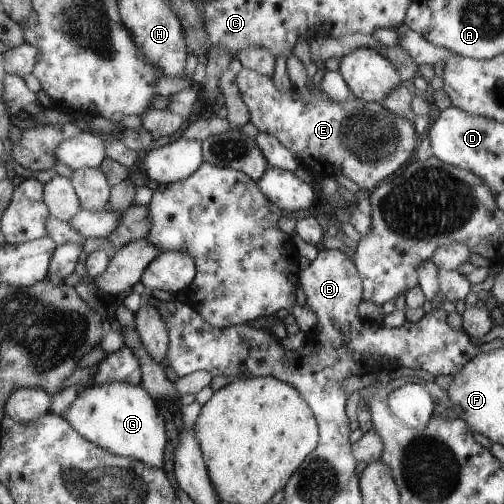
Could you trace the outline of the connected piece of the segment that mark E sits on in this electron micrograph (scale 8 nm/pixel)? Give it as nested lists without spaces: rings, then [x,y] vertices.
[[[246,68],[237,75],[237,86],[244,105],[249,111],[251,124],[258,130],[276,136],[280,143],[288,148],[302,166],[317,178],[344,175],[355,182],[361,190],[376,189],[376,184],[394,174],[412,156],[419,136],[414,121],[389,112],[380,103],[368,103],[352,94],[346,101],[334,101],[322,90],[308,90],[302,94],[292,86],[291,90],[280,90],[274,84],[272,75],[262,75]]]

